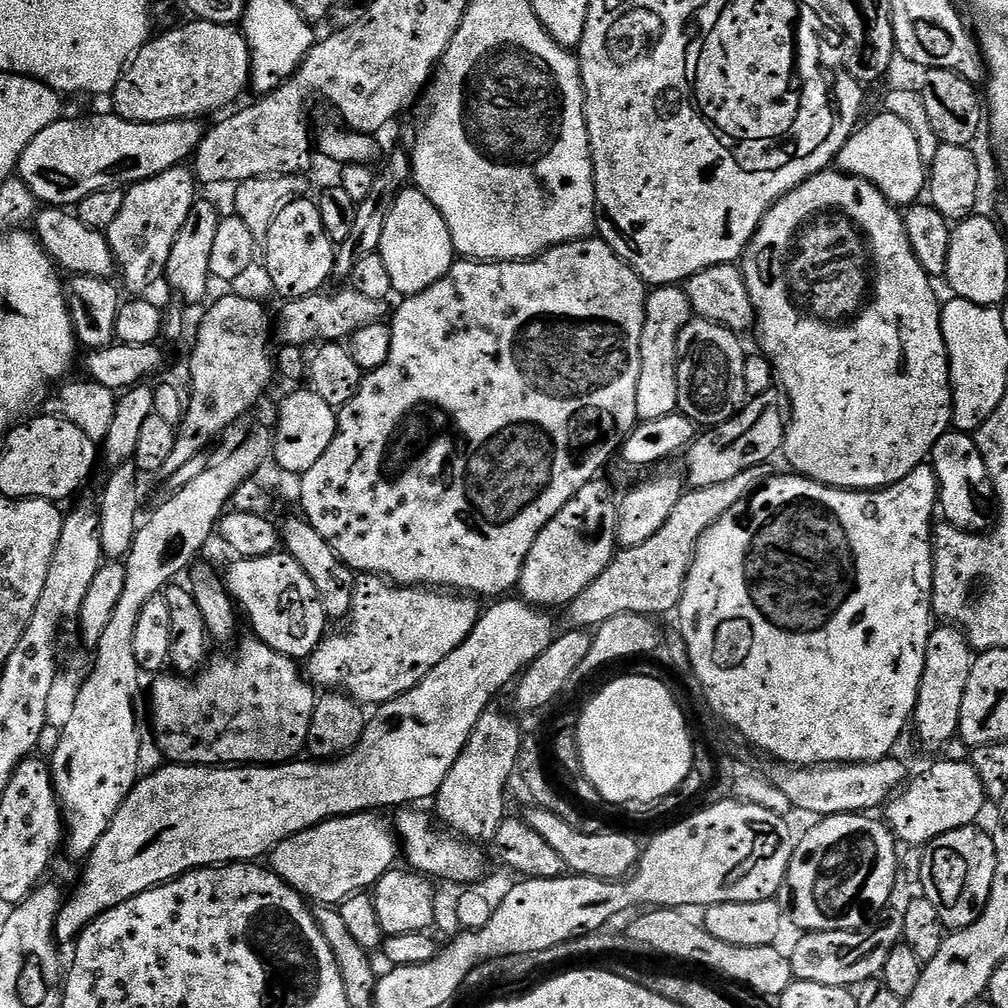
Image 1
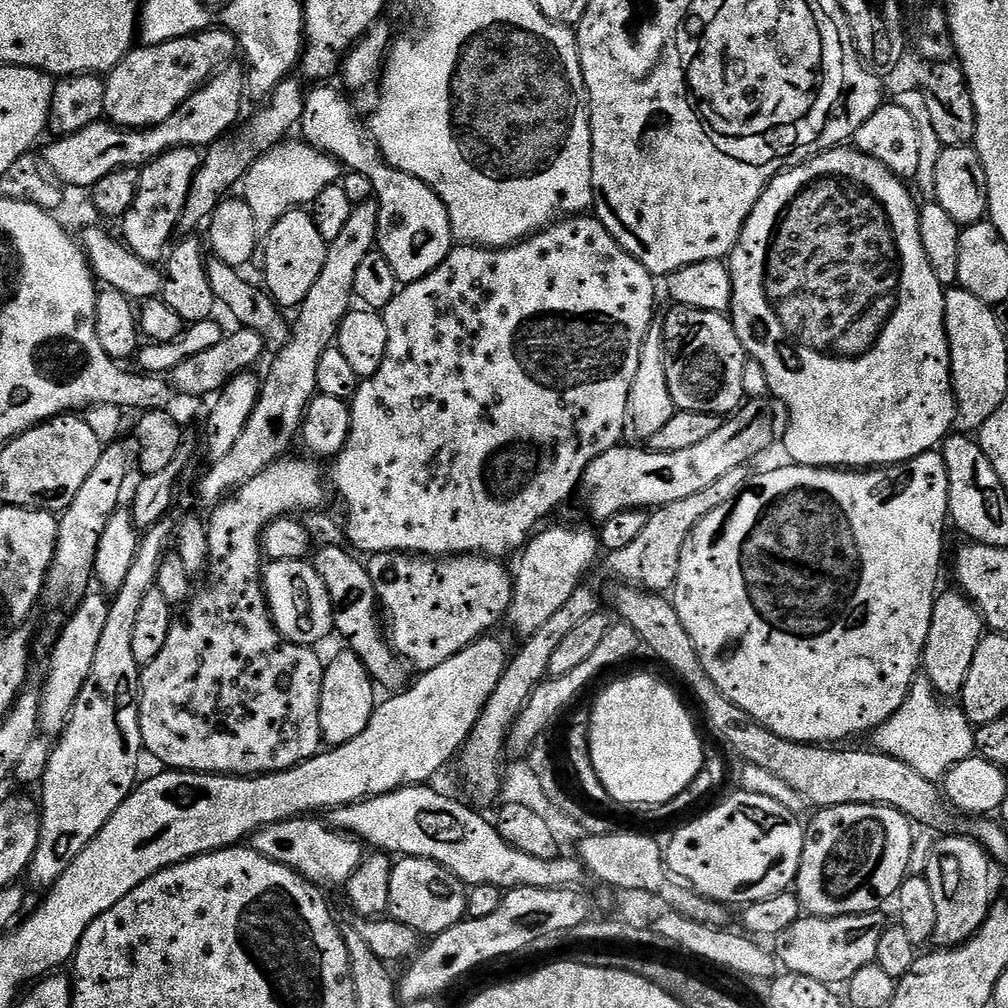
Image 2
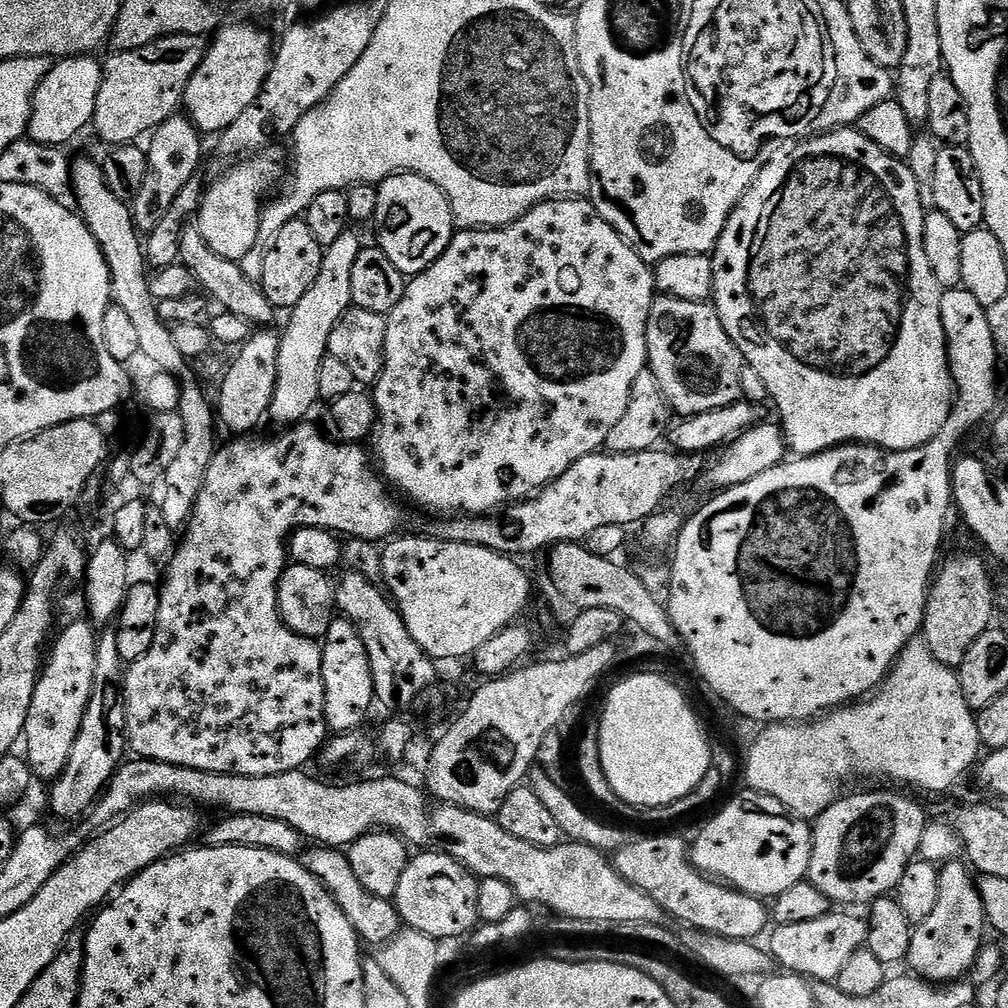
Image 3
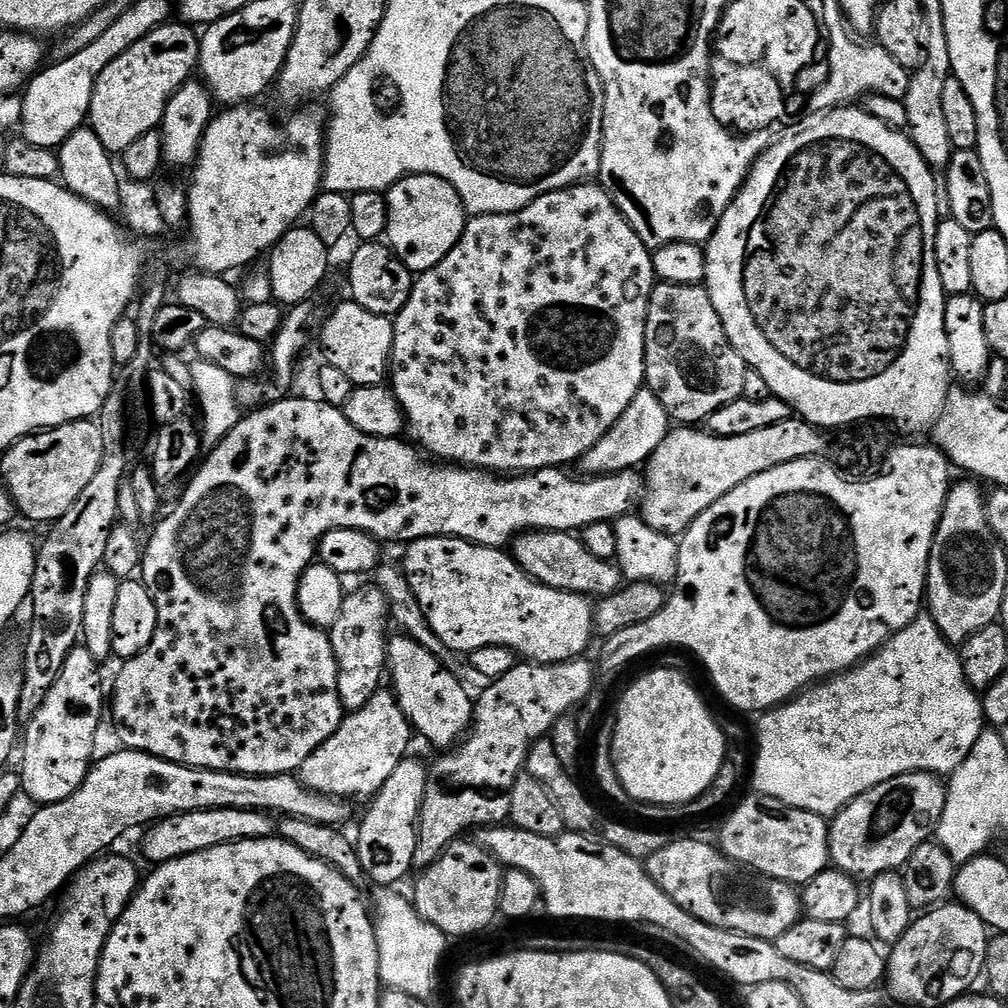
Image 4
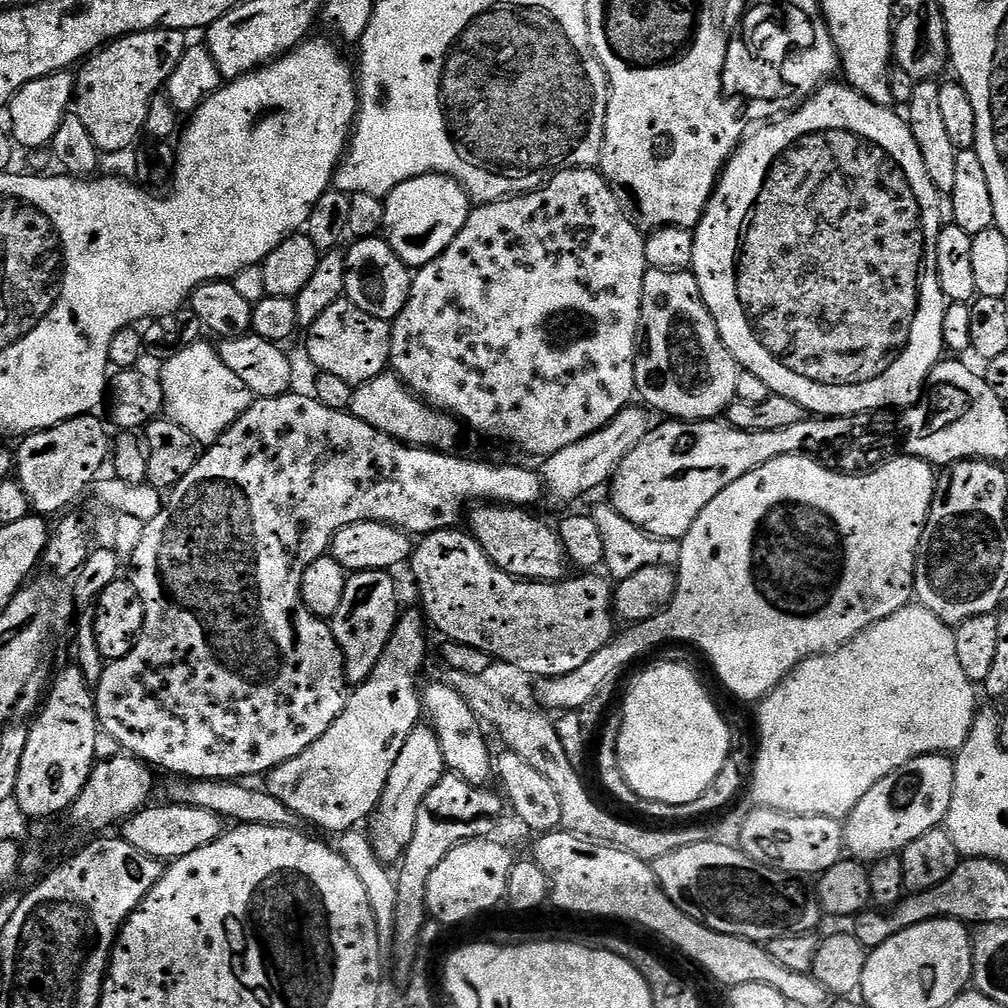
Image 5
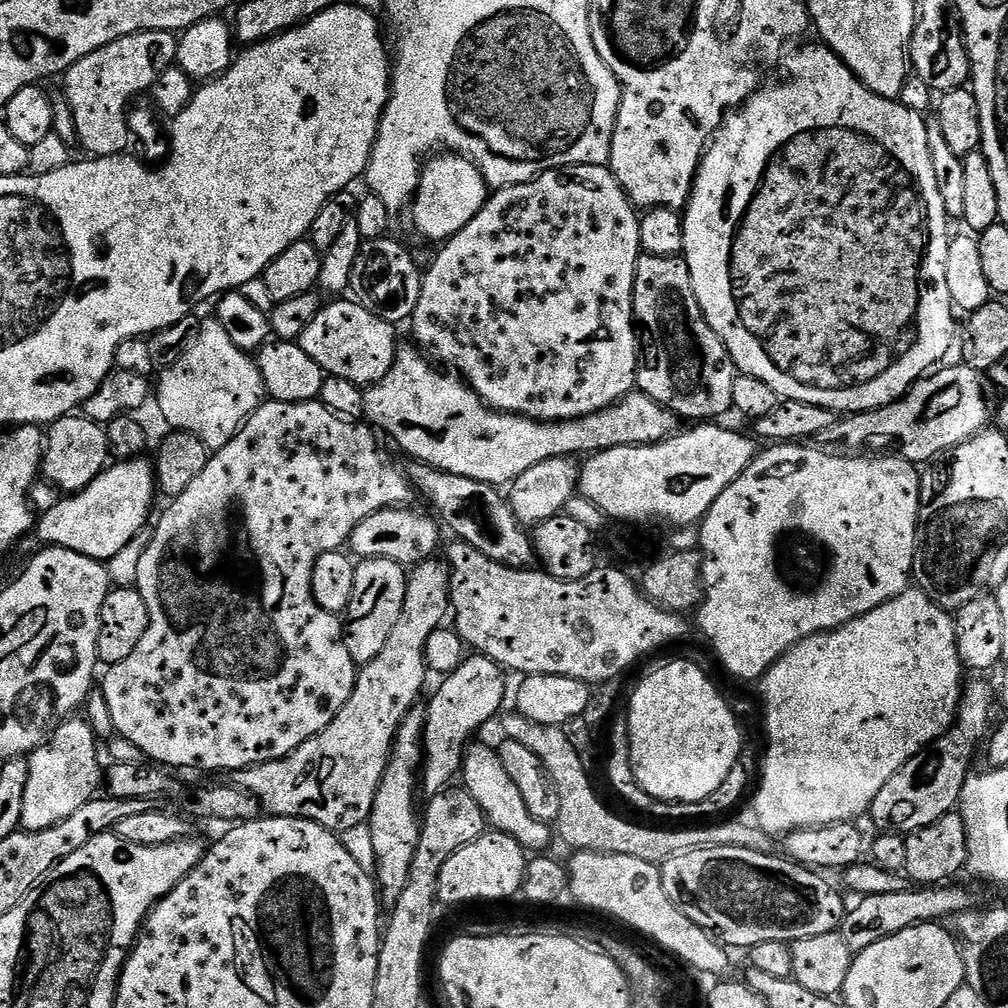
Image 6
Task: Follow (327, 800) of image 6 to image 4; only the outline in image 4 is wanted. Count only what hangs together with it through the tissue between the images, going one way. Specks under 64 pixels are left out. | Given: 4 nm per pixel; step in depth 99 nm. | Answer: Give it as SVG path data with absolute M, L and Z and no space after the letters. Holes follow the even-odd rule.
M381 690L356 712L348 712L344 721L302 762L298 778L304 787L327 796L339 796L341 800L367 801L386 785L386 780L397 769L398 764L409 755L414 729L409 724L402 706L398 706L396 694L391 690Z

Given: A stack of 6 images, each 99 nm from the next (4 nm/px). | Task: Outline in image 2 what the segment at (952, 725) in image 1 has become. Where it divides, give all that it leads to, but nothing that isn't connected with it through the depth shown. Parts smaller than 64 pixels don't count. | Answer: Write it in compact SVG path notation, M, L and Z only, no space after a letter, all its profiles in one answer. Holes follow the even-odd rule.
M953 590L953 592L941 591L937 595L936 605L930 618L930 634L926 634L926 646L922 657L922 672L926 679L935 686L941 697L959 697L966 682L966 674L970 674L970 662L974 662L974 650L978 650L978 642L985 634L986 625L983 616L963 592L959 590Z

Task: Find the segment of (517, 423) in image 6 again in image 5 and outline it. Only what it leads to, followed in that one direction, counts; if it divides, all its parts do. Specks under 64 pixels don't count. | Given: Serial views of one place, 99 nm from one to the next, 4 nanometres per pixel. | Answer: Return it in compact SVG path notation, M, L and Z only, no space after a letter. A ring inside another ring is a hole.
M385 370L378 378L359 385L353 391L350 411L362 422L374 426L374 430L393 436L401 444L411 444L417 448L433 450L455 449L452 447L456 444L457 421L449 413L433 408L431 404L421 400L391 370Z

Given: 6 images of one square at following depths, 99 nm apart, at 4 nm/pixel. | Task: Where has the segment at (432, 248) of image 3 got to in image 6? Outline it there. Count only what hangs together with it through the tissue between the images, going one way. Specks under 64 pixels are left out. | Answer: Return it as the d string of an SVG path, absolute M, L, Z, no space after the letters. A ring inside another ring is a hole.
M455 154L433 155L423 165L420 186L410 205L412 224L426 239L447 242L450 237L461 232L472 221L474 214L478 214L478 210L482 210L489 195L488 183L482 178L482 174L472 161Z

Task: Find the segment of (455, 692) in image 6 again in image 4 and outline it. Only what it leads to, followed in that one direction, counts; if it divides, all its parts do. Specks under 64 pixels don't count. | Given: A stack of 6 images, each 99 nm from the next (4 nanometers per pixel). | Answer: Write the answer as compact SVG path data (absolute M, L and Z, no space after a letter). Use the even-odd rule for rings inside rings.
M406 758L386 780L386 785L373 797L365 814L355 845L365 877L377 887L393 887L413 869L417 849L417 830L422 798L425 794L427 767Z

